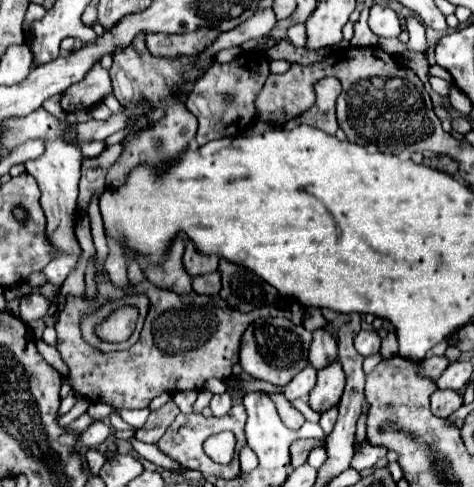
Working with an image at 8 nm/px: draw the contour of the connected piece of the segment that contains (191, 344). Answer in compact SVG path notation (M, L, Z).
M96 267L97 296L94 299L66 295L66 305L58 315L56 349L62 361L68 365L68 381L74 391L92 403L106 403L118 409L144 409L160 393L176 393L196 389L200 391L208 379L228 379L232 365L238 363L238 343L246 327L264 315L276 315L282 309L282 301L276 305L264 305L252 313L240 313L228 307L222 297L208 297L198 293L176 295L170 289L142 281L123 289L126 294L146 293L150 297L150 311L140 333L140 339L128 351L100 353L90 347L80 335L82 316L94 313L103 305L119 299L118 288L112 284L106 271Z

